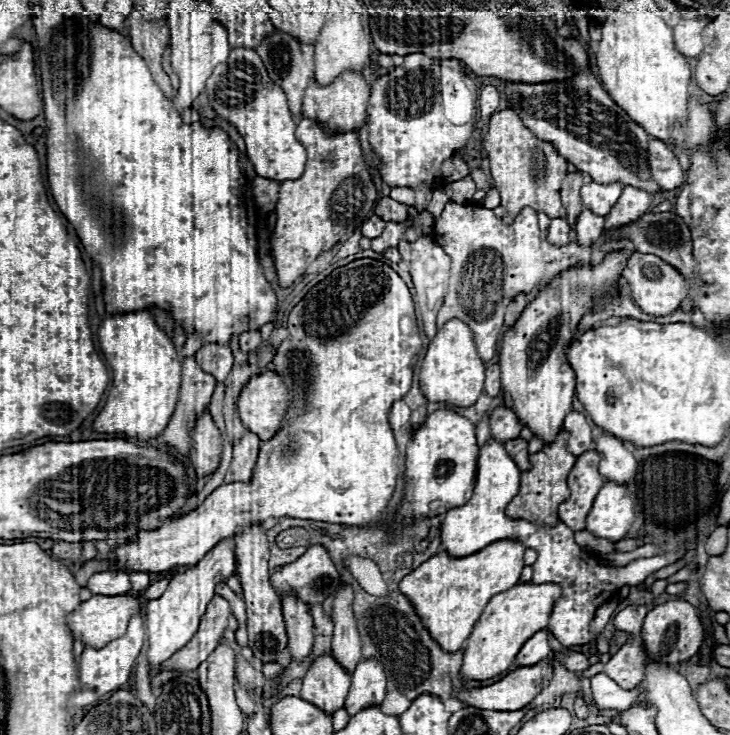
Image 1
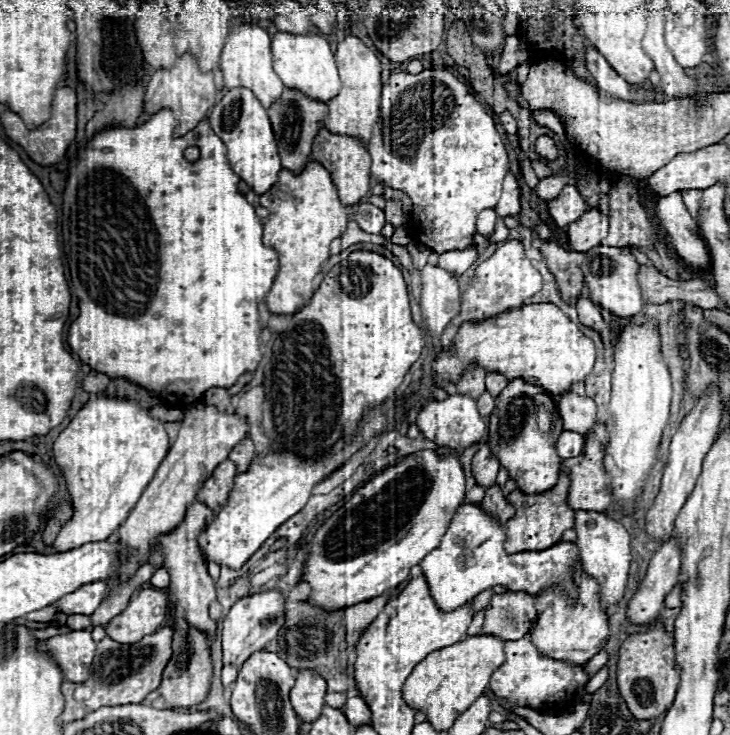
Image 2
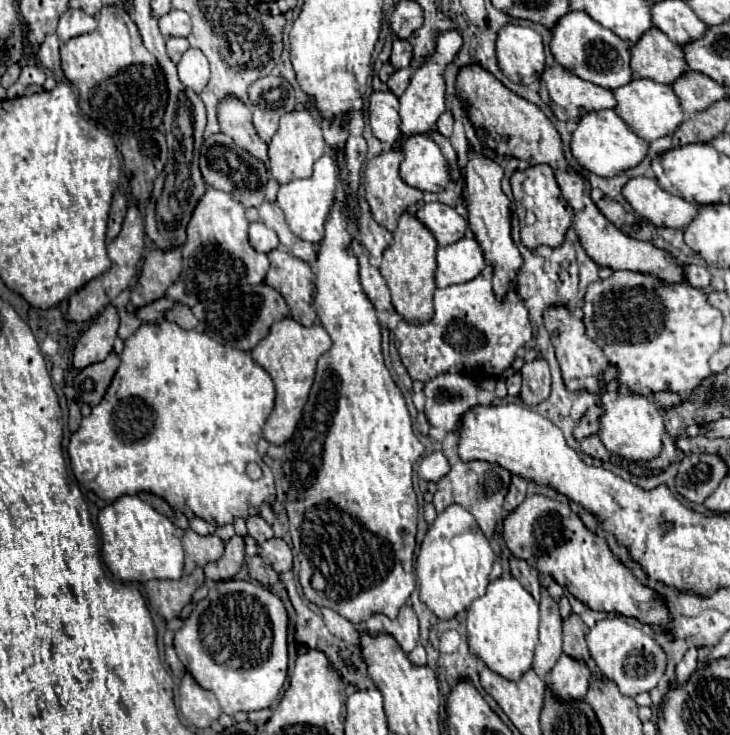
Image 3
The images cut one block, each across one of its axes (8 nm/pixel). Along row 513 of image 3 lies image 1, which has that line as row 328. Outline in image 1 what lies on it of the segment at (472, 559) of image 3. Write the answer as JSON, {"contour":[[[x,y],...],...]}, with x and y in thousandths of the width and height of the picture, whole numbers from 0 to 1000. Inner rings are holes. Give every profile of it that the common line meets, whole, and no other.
{"contour":[[[616,435],[600,449],[597,460],[586,471],[575,501],[575,531],[586,547],[611,547],[616,552],[641,555],[652,550],[663,531],[663,503],[666,498],[652,479],[644,446],[638,446],[633,435]]]}

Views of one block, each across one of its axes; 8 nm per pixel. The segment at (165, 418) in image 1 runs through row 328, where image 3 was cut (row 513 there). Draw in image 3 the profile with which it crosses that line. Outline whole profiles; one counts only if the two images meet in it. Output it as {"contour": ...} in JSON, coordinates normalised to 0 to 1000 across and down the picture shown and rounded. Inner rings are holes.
{"contour":[[[164,675],[159,683],[142,688],[134,699],[134,716],[140,727],[140,759],[156,786],[170,792],[203,792],[203,789],[244,789],[252,770],[249,721],[236,713],[233,705],[214,697],[205,686],[189,675]]]}

